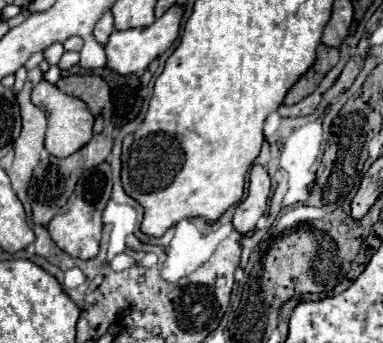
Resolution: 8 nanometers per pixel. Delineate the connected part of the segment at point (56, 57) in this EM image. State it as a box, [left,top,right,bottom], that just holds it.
[44,44,64,66]

